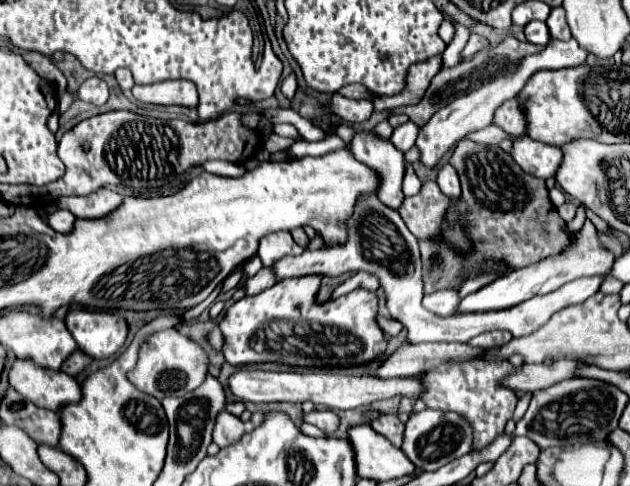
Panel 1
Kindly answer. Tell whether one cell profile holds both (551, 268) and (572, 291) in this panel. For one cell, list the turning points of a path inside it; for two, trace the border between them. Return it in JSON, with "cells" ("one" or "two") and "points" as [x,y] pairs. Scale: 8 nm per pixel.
{"cells":"two","points":[[485,312],[512,308],[533,296],[548,294],[557,288],[561,288],[563,284],[583,276],[607,275]]}

